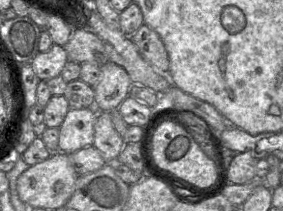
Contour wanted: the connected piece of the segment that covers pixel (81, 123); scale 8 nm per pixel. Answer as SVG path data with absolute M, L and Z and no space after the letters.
M95 107L70 109L59 127L59 151L70 154L93 146L98 112Z

